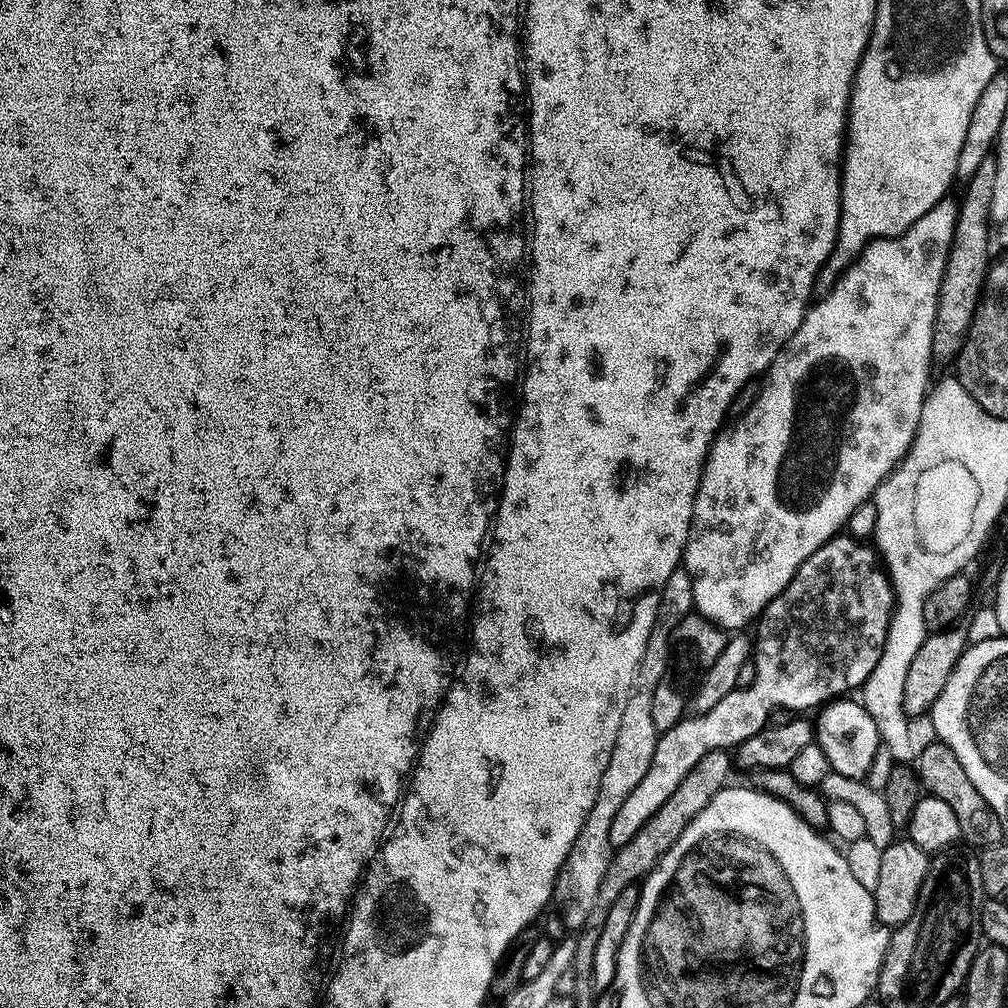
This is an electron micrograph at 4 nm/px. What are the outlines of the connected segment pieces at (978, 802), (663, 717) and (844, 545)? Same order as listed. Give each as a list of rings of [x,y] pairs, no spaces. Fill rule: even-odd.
[[[932,742],[925,752],[919,753],[919,764],[918,775],[923,791],[934,798],[942,798],[942,802],[947,802],[950,810],[954,810],[965,845],[973,844],[976,850],[983,850],[995,844],[1005,843],[1005,821],[1001,820],[1000,815],[988,805],[986,798],[982,798],[982,794],[978,794],[978,786],[974,786],[974,782],[970,782],[966,769],[962,766],[962,762],[958,762],[954,750],[950,750],[945,744]]]
[[[699,614],[687,616],[676,627],[672,635],[672,663],[668,665],[666,678],[662,678],[662,683],[654,694],[654,726],[662,734],[674,730],[674,726],[681,724],[689,715],[692,697],[695,696],[700,681],[704,679],[710,666],[718,662],[729,639],[729,633],[723,628],[717,628]]]
[[[841,534],[822,546],[814,558],[801,566],[790,586],[786,586],[786,590],[782,590],[782,594],[770,602],[758,621],[760,633],[754,636],[754,652],[764,652],[764,648],[792,648],[792,652],[836,652],[836,688],[828,692],[829,702],[863,689],[882,658],[892,615],[896,612],[896,592],[892,589],[892,580],[882,563],[882,557],[875,547],[864,547],[868,547],[865,541],[848,534]]]

